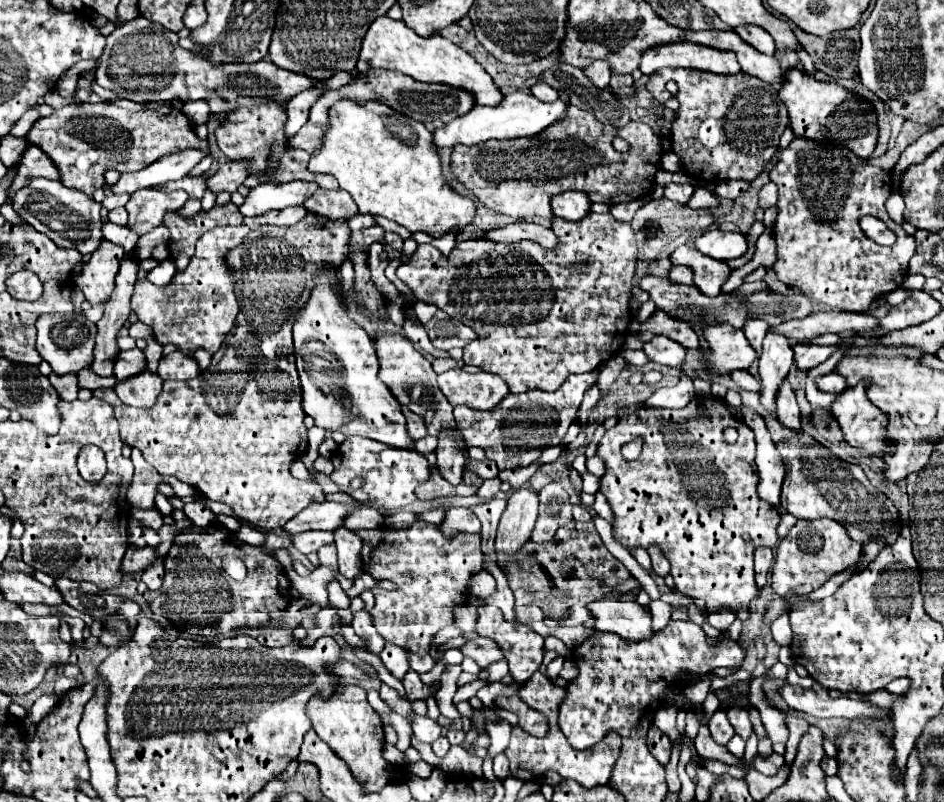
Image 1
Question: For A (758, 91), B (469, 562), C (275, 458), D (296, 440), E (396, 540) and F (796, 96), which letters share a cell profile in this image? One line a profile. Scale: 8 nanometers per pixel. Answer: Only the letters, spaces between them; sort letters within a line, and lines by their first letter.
A
B E
C D
F

